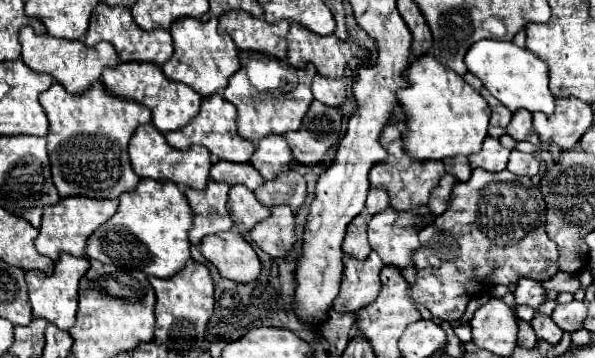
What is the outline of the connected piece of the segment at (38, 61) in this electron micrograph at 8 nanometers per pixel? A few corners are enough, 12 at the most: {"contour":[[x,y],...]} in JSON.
{"contour":[[19,30],[21,60],[71,94],[117,66],[109,42]]}

